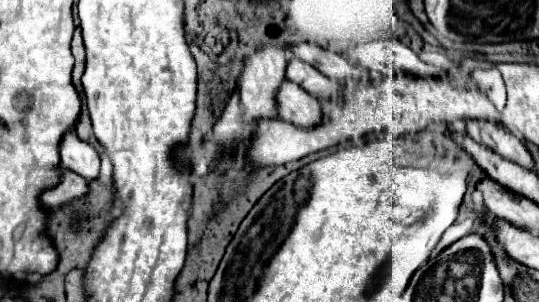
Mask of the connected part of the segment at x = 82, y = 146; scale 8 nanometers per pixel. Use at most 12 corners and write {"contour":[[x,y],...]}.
{"contour":[[72,130],[60,142],[64,168],[86,180],[100,172],[100,158]]}

